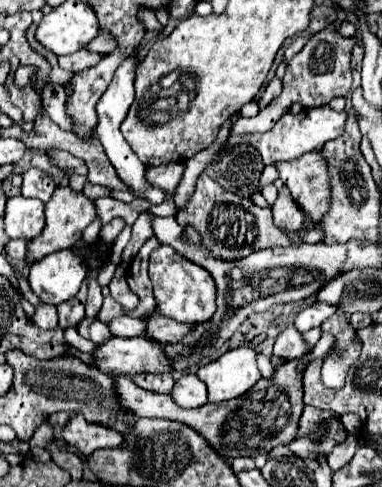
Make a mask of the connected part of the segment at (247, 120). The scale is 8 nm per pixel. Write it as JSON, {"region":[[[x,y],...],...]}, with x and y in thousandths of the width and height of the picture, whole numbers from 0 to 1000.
{"region":[[[856,51],[835,68],[825,68],[798,97],[767,117],[767,125],[751,138],[751,150],[741,158],[741,187],[725,203],[715,203],[704,216],[694,216],[678,236],[668,240],[626,240],[605,273],[610,277],[636,277],[636,273],[694,273],[715,265],[725,244],[736,236],[757,232],[767,211],[788,211],[793,220],[840,220],[856,216],[872,199],[903,199],[908,187],[919,183],[919,101],[924,101],[924,80],[898,76],[877,51]]]}

